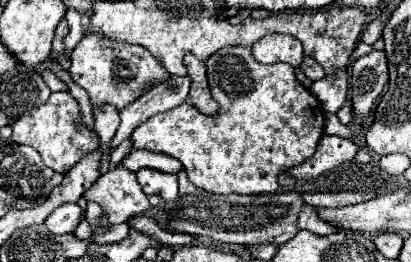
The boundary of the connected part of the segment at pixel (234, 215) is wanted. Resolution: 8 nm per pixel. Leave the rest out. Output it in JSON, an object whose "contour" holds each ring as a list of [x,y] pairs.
{"contour":[[[186,170],[178,172],[180,196],[174,202],[160,204],[162,210],[168,212],[164,226],[174,232],[198,234],[212,238],[216,242],[232,242],[242,246],[254,244],[274,244],[280,246],[288,242],[298,230],[310,230],[320,236],[328,236],[338,232],[338,228],[318,216],[318,208],[310,206],[302,200],[300,192],[274,192],[260,196],[204,196],[204,192],[196,190],[188,178]]]}

